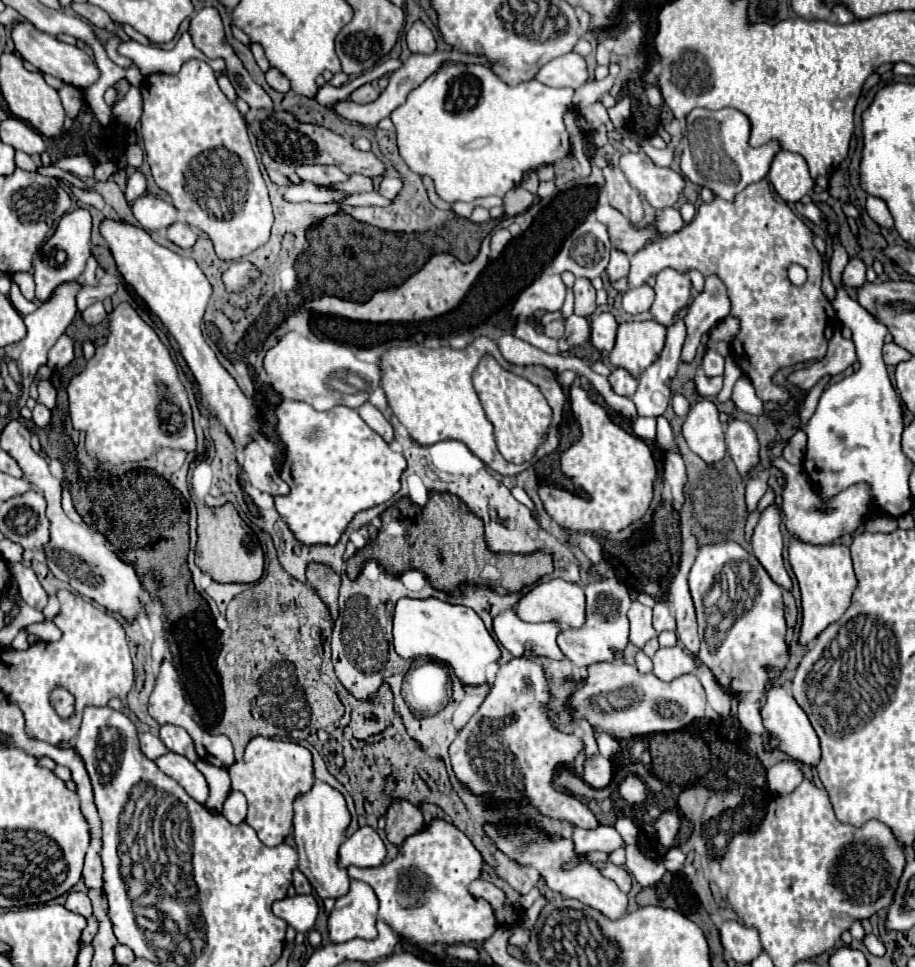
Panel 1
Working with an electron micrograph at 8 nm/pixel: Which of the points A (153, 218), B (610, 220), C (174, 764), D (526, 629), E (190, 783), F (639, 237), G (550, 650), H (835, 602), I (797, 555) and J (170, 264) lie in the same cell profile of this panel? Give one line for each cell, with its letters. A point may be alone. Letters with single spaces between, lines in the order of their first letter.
A
B F
C E
D G
H I
J

